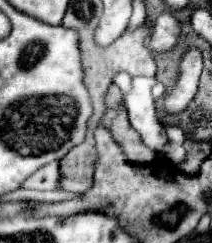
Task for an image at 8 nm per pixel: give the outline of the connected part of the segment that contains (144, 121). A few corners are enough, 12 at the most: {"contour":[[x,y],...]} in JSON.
{"contour":[[133,78],[123,94],[131,126],[159,152],[167,144],[155,118],[155,78]]}

